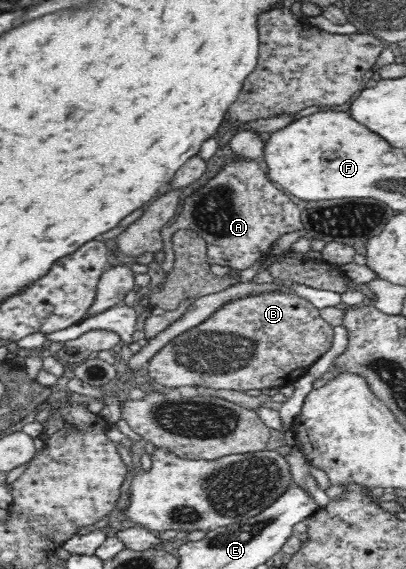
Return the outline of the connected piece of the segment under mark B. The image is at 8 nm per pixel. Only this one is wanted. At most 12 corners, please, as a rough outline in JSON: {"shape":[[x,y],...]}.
{"shape":[[295,291],[233,299],[146,363],[166,389],[285,387],[334,327]]}

